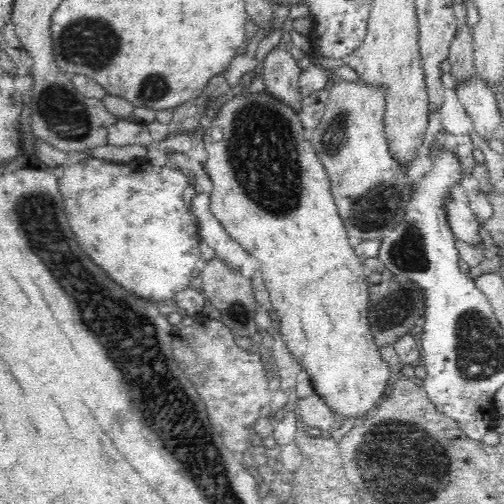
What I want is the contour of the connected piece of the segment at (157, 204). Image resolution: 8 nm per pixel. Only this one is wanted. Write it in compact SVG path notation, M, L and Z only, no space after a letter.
M88 157L88 160L66 168L60 178L60 192L64 198L64 212L80 248L98 264L118 286L144 300L165 302L187 288L196 263L202 260L201 237L196 217L190 213L183 199L190 175L185 172L154 166L146 158L128 164Z

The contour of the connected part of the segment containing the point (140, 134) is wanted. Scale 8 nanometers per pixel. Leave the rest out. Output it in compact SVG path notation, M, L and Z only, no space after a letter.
M124 118L118 120L108 129L108 145L125 147L132 145L148 146L154 144L150 132L142 122L127 121Z

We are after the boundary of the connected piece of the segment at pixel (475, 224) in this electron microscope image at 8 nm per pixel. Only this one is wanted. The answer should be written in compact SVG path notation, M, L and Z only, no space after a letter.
M454 198L450 201L447 204L447 215L449 225L458 240L468 242L472 246L476 244L476 248L480 248L480 246L488 248L487 244L484 244L484 240L478 236L483 222L474 214L466 199Z

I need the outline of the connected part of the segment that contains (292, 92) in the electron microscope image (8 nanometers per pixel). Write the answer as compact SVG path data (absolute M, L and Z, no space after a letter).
M280 48L270 51L263 62L262 76L265 91L299 114L304 97L299 89L299 76L302 70L290 51Z

